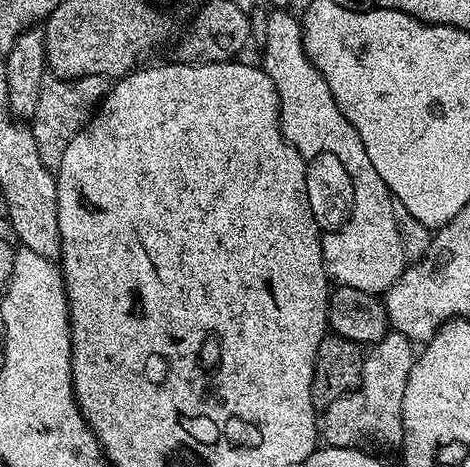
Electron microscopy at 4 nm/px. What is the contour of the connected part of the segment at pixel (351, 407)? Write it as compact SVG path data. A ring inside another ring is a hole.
M384 336L382 337L379 342L374 345L371 345L367 349L365 358L364 358L364 365L362 366L362 378L360 379L360 384L358 387L354 389L353 392L350 394L346 394L342 398L338 398L334 402L330 402L330 406L325 408L325 411L328 414L326 421L322 424L322 436L324 436L329 445L334 448L355 448L357 446L372 446L368 444L385 444L386 447L392 448L395 446L403 445L404 442L404 431L402 430L402 394L406 394L406 378L410 374L410 370L412 369L412 362L414 359L414 344L413 341L409 341L404 344L404 340L387 340Z

